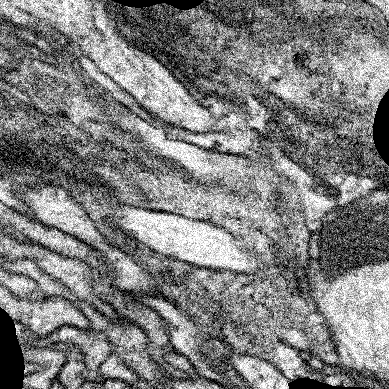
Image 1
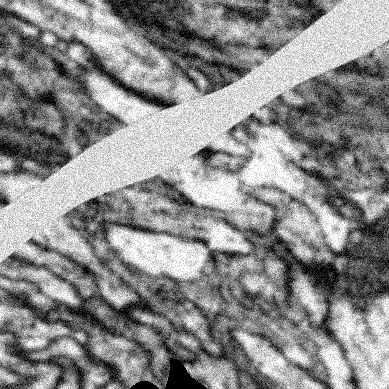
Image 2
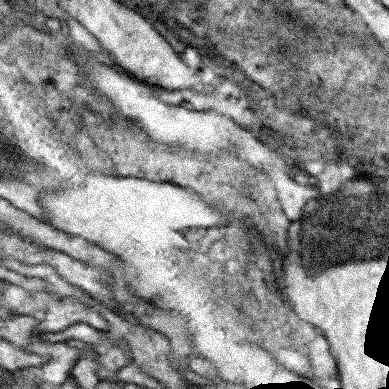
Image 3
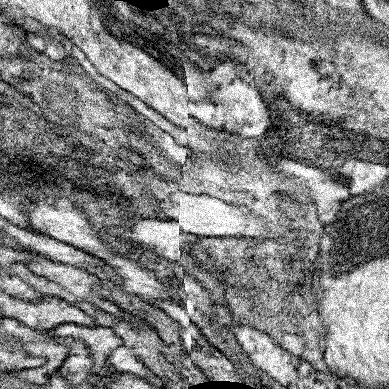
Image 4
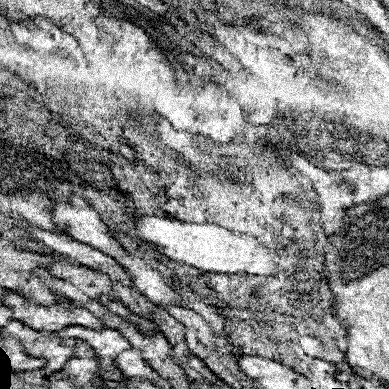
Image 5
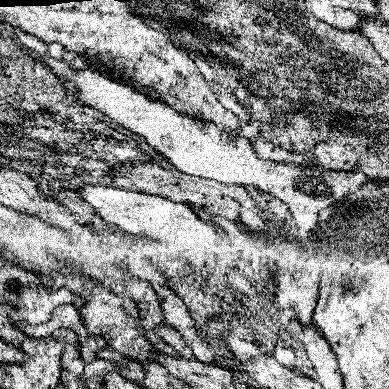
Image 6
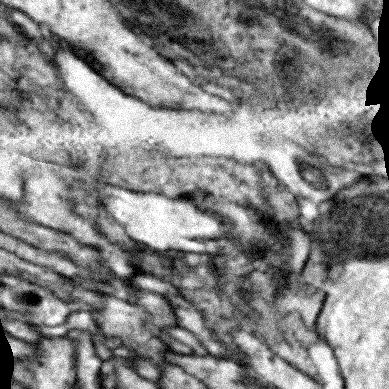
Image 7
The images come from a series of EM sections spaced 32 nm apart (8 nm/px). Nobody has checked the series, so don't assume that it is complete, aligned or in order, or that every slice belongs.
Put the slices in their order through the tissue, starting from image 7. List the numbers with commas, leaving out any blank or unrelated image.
7, 6, 2, 3, 1, 4, 5

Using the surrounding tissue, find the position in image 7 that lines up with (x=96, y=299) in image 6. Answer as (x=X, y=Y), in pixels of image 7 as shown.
(x=111, y=307)

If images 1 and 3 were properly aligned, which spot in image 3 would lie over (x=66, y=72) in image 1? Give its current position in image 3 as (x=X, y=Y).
(x=56, y=36)

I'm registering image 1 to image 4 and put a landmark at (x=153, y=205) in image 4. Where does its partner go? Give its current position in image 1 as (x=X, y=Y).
(x=141, y=196)

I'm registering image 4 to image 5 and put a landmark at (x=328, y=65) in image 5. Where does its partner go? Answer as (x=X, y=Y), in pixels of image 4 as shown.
(x=352, y=72)

